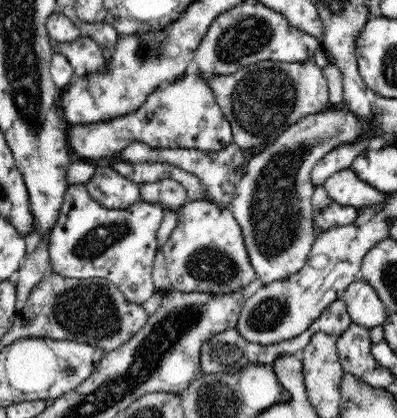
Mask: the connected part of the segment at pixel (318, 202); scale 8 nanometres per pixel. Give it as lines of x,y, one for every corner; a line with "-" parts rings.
324,184
313,186
311,197
314,227
318,231
327,231
339,226
353,226
358,211
356,207
345,206
329,197

